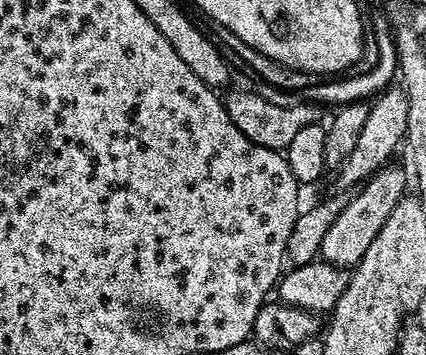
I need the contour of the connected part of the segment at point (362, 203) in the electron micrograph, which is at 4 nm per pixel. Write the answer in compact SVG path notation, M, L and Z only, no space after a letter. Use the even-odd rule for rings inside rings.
M387 165L364 182L360 190L354 194L349 205L341 211L339 217L325 233L319 254L324 262L342 269L356 266L359 263L365 249L373 243L373 238L380 232L381 226L385 225L390 213L408 192L406 189L409 175L405 169L404 171L399 167Z

